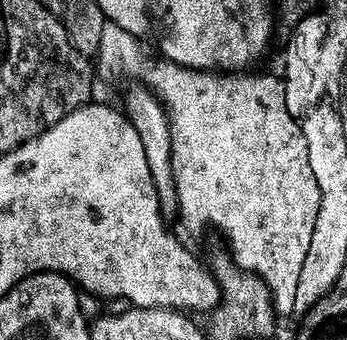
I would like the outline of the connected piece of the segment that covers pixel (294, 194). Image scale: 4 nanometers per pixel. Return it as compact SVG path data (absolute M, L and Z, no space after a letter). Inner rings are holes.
M106 24L102 28L102 40L100 41L100 53L98 55L98 74L104 78L120 78L123 74L129 74L132 78L141 78L143 85L151 90L160 100L165 114L168 116L168 127L170 128L170 148L172 149L172 171L174 172L174 188L176 189L176 204L178 207L178 218L184 221L188 230L200 230L203 226L217 226L222 233L228 237L232 245L230 257L237 266L243 270L249 270L251 274L257 274L272 291L272 307L276 309L277 315L291 315L294 311L294 292L298 292L298 276L302 273L302 263L306 261L306 251L310 249L310 235L314 232L314 219L318 217L318 204L320 203L320 189L318 180L314 180L314 172L310 172L310 156L307 149L300 150L260 150L260 122L268 130L277 130L280 134L299 135L300 126L290 116L286 108L286 92L284 83L279 77L272 74L260 74L255 78L252 72L213 72L211 70L191 70L185 66L178 66L167 60L157 60L155 57L147 58L140 54L142 43L130 32L122 28Z

